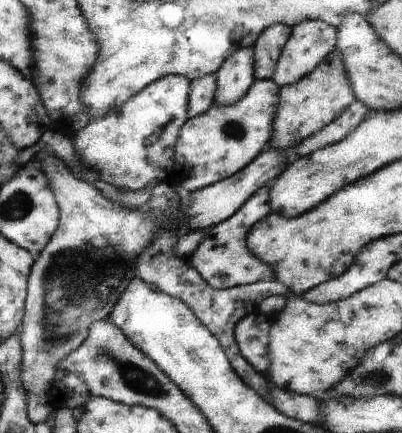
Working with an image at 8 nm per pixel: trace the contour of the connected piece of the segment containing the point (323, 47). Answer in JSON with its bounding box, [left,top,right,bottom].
[271,19,336,87]

